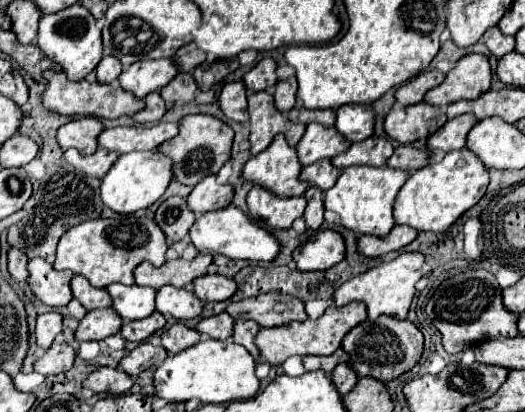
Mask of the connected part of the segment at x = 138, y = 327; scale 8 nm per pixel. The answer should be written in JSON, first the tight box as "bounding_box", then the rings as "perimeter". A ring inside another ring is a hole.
{"bounding_box":[122,312,166,342],"perimeter":[[[154,312],[152,316],[148,318],[142,318],[142,320],[134,320],[134,322],[126,322],[122,326],[122,334],[128,342],[142,342],[146,340],[148,336],[152,336],[156,330],[164,328],[166,324],[166,318],[160,314],[160,312]]]}

